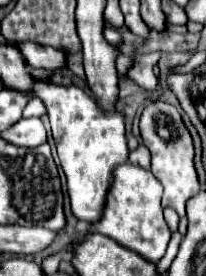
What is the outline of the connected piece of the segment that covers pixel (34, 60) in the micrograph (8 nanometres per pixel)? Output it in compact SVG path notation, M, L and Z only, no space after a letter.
M31 41L17 43L17 49L21 49L21 55L25 57L25 63L29 67L41 67L41 69L59 69L65 65L65 55L53 47L37 45Z

